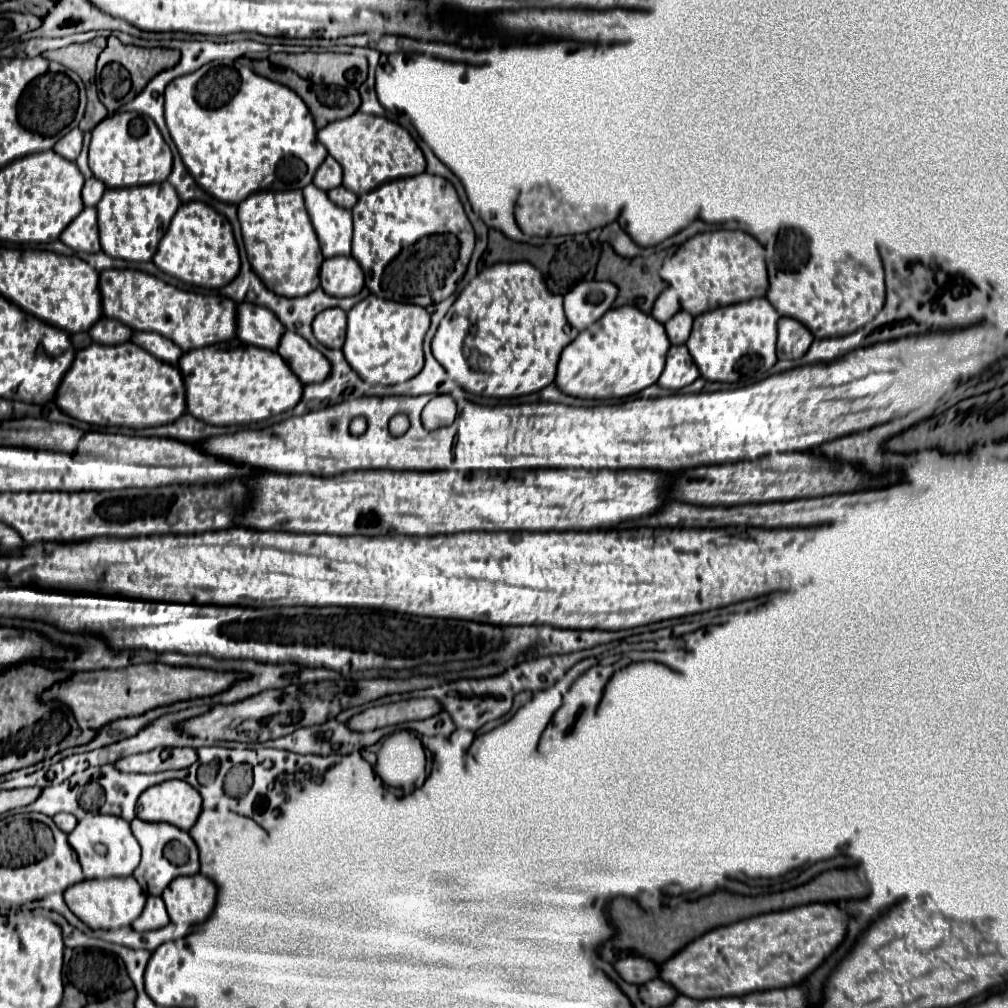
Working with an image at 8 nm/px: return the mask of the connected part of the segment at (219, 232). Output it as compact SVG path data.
M182 202L164 240L160 240L160 248L152 262L166 274L194 284L202 288L222 288L224 284L232 282L236 272L240 270L240 256L238 246L232 234L232 226L214 208L202 202Z

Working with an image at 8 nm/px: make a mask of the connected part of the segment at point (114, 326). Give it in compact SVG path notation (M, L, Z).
M100 318L100 322L96 322L96 326L88 330L88 334L98 344L122 344L130 340L132 328L112 318Z

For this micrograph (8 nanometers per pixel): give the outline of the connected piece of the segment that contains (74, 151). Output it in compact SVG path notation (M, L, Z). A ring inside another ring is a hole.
M78 128L70 130L66 136L62 136L62 138L56 142L54 150L56 150L60 156L64 156L66 160L75 162L82 150L84 134L85 133L80 132Z

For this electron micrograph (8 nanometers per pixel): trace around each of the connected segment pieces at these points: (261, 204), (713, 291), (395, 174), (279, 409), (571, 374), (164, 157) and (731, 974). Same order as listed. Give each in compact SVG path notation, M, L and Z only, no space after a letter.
M302 190L256 192L238 206L238 220L252 270L264 280L264 286L270 292L298 298L320 286L320 264L324 262L324 256L306 212Z
M714 230L688 238L678 252L664 262L660 276L678 292L682 310L692 316L718 306L766 296L768 290L764 248L756 238L740 230Z
M356 112L350 118L336 120L318 130L318 140L326 146L328 154L336 158L342 166L342 186L356 192L358 196L388 180L416 176L426 170L424 154L418 148L416 140L410 136L410 132L384 116L364 116L362 112Z
M238 338L226 340L224 344L212 344L208 348L196 348L192 352L184 352L184 356L180 356L178 368L186 386L186 410L194 418L214 426L250 424L282 414L298 404L302 392L302 382L296 378L296 374L290 372L288 364L282 360L278 352L244 344Z
M634 306L612 308L562 350L554 384L564 394L576 398L626 398L660 378L668 348L666 330L658 320L652 320L652 316Z
M120 112L104 118L92 130L88 160L94 176L108 188L164 182L172 172L172 152L164 142L158 126L152 118L138 112Z
M806 904L790 910L752 916L728 926L714 928L702 934L700 938L692 940L692 944L686 944L676 956L672 956L672 960L660 964L658 978L664 980L666 984L672 984L676 992L688 998L702 998L702 1000L796 986L834 952L834 948L846 936L848 922L850 922L848 912L842 910L838 904Z

